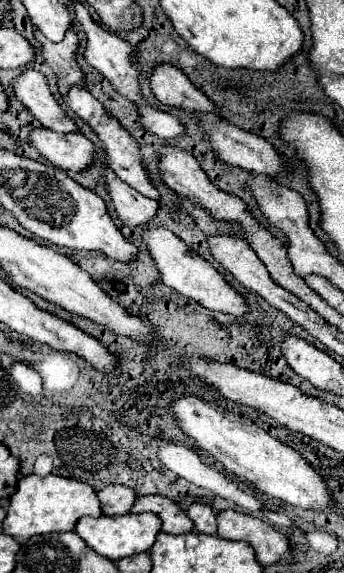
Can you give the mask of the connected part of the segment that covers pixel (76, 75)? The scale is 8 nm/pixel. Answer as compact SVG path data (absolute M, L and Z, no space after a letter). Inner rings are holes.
M34 25L34 37L42 45L42 57L46 65L56 73L58 91L64 95L68 93L70 85L84 85L84 75L76 63L76 49L78 49L78 37L70 29L60 43L52 43L44 35L40 35L40 29Z

